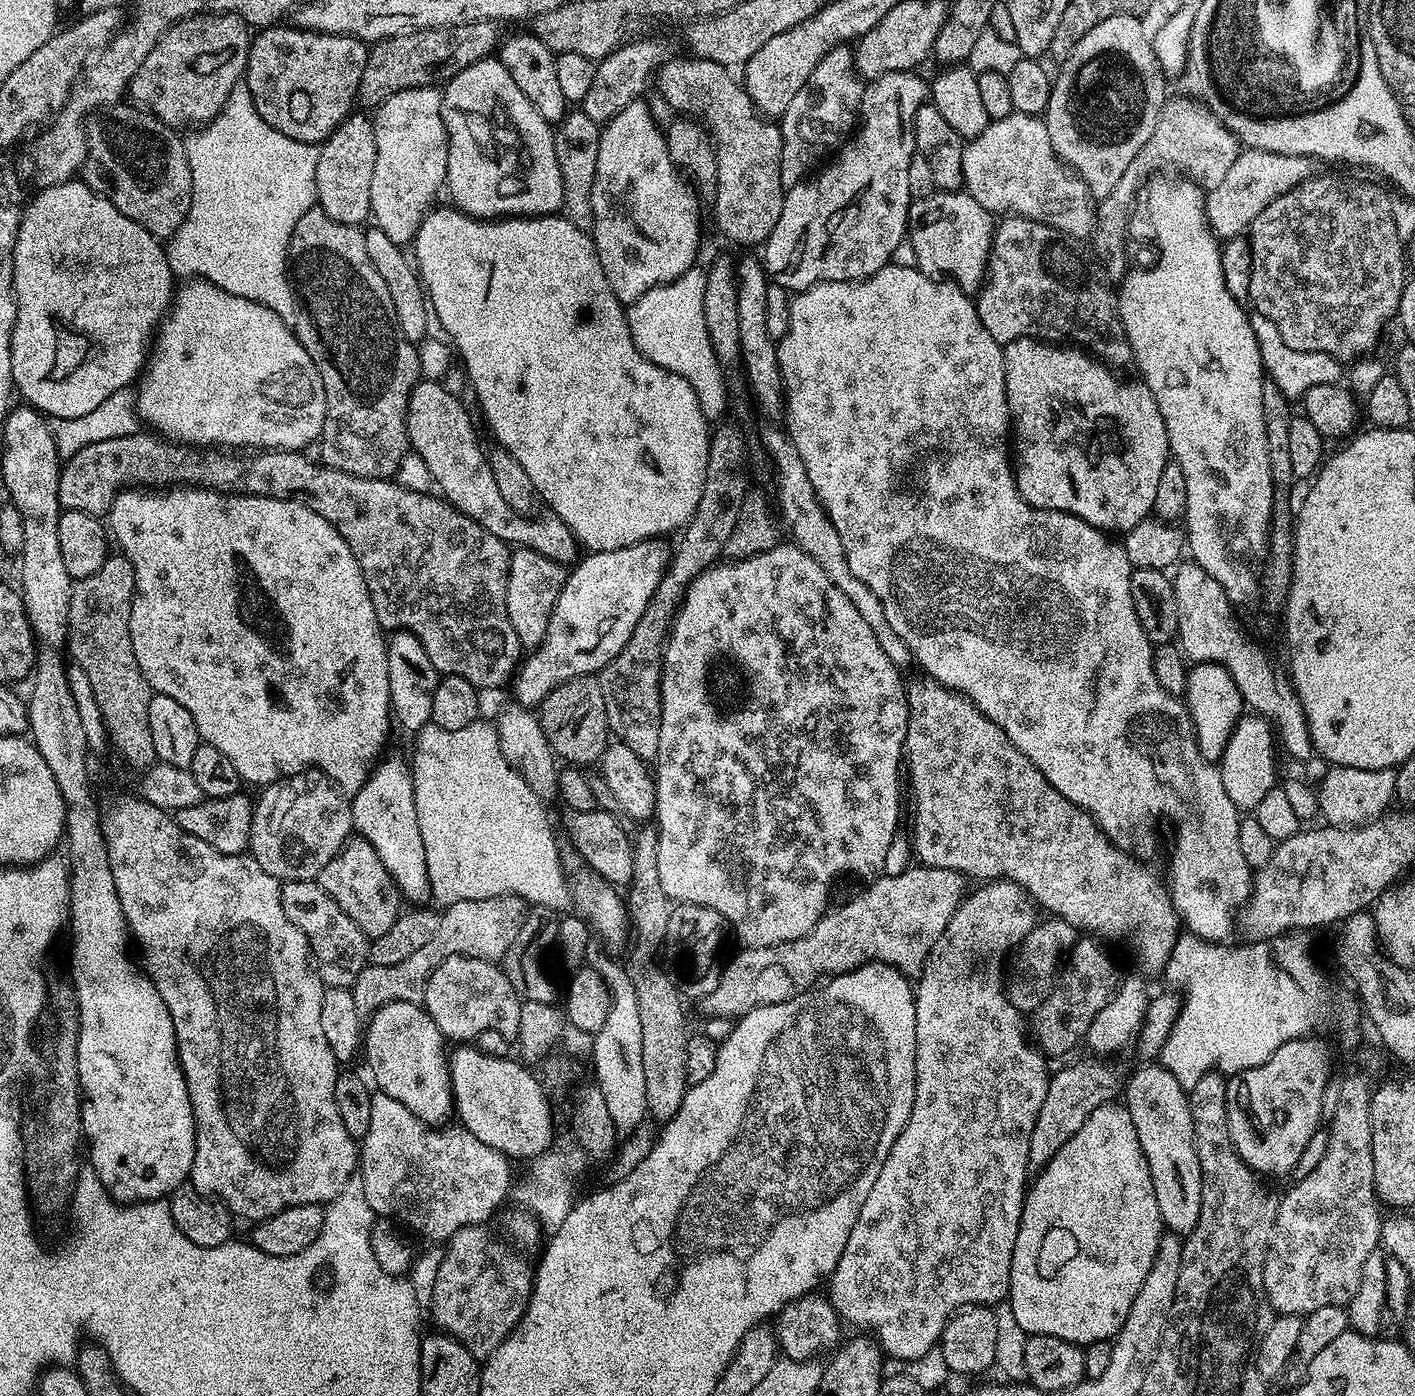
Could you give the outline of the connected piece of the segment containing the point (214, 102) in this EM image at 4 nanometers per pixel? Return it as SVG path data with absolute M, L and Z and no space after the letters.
M205 12L202 16L190 16L186 20L180 20L160 37L154 50L146 54L146 62L138 66L138 74L134 74L130 85L130 96L133 96L131 99L170 128L192 130L209 124L220 113L230 94L247 73L252 38L250 25L237 12Z

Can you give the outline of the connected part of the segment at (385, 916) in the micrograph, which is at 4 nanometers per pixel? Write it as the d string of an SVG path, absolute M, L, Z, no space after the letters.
M353 835L340 849L340 853L330 862L326 862L326 866L319 874L318 883L370 938L386 934L386 930L394 926L402 911L402 897L396 889L394 878L390 878L390 870L382 866L378 850L374 850L370 842L366 842L358 835Z

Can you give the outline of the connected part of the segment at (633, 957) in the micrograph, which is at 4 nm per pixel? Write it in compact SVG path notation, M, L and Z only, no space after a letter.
M640 826L631 837L633 870L632 879L626 885L626 907L630 921L630 949L632 953L626 959L626 967L630 983L634 986L634 994L638 997L638 1015L642 1025L642 1071L646 1074L646 1106L651 1119L667 1122L678 1114L678 1106L682 1106L682 1098L689 1090L686 1078L686 1046L690 1039L688 1024L684 1021L685 997L682 995L673 973L660 965L656 955L661 955L666 938L666 926L670 922L673 905L670 903L666 890L662 890L662 881L658 878L658 832L652 826Z

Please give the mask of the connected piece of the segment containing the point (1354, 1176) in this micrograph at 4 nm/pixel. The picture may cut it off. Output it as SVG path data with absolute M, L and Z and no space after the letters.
M1339 1106L1326 1130L1328 1145L1322 1162L1318 1162L1310 1174L1299 1177L1295 1181L1297 1184L1278 1200L1276 1225L1262 1270L1262 1282L1273 1313L1282 1316L1303 1318L1321 1306L1345 1307L1354 1294L1358 1294L1358 1282L1362 1282L1366 1258L1381 1247L1382 1208L1376 1199L1376 1188L1372 1185L1374 1156L1370 1114L1364 1106Z

